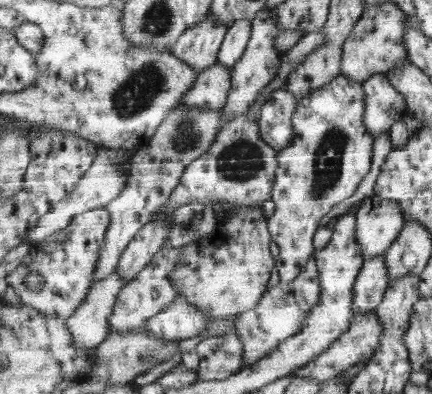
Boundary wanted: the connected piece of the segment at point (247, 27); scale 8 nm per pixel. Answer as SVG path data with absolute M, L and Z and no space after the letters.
M238 20L231 24L221 45L218 57L220 63L227 65L232 71L246 51L250 38L253 35L253 22Z

